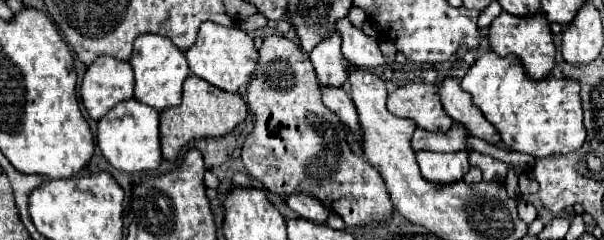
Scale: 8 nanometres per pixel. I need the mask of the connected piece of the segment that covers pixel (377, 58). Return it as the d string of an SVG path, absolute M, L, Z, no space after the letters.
M346 17L336 21L336 31L342 37L342 55L350 63L356 63L356 67L366 67L366 69L384 63L378 39L356 29Z

